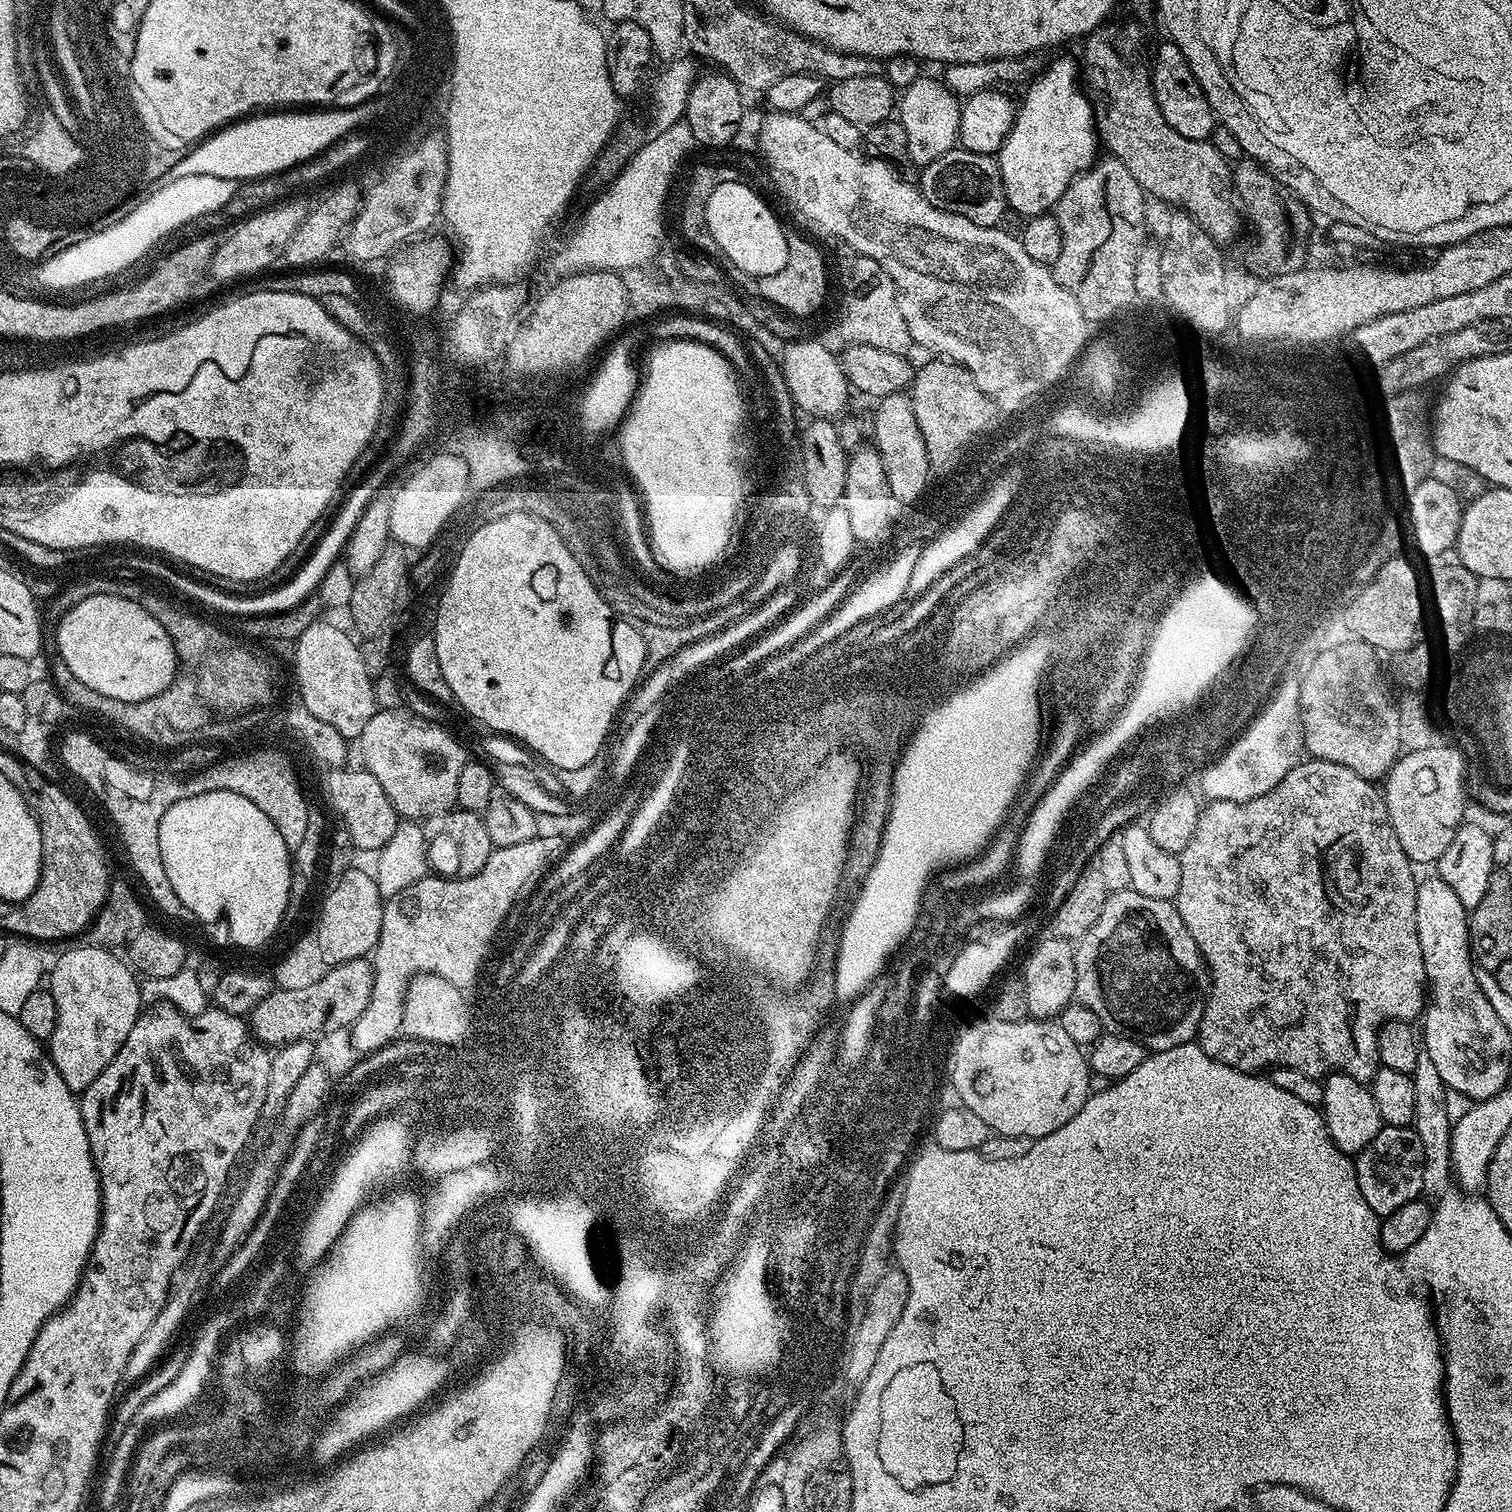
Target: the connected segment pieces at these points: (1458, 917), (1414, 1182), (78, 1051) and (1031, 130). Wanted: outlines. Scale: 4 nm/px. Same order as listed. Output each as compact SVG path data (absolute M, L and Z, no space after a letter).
M1433 878L1419 885L1416 889L1416 929L1418 942L1422 946L1422 962L1430 999L1422 1012L1424 1020L1424 1036L1422 1032L1422 1048L1434 1062L1435 1069L1441 1074L1445 1089L1461 1092L1469 1096L1469 1101L1489 1100L1510 1079L1508 1072L1508 1040L1510 1033L1502 1022L1498 1022L1498 1014L1481 990L1473 974L1474 961L1470 955L1469 913L1458 898L1458 894L1439 878Z
M1412 1126L1381 1127L1380 1133L1362 1151L1355 1153L1354 1163L1358 1190L1362 1190L1366 1206L1381 1218L1394 1214L1398 1206L1406 1206L1406 1202L1417 1199L1425 1191L1422 1142Z
M84 942L81 948L68 948L61 956L59 953L50 968L50 991L58 1002L58 1022L46 1048L66 1086L77 1094L110 1066L142 1011L137 973L116 955L115 951Z
M1056 60L1048 69L1046 68L1027 85L1029 88L1024 96L1024 105L1021 108L1019 105L1012 121L1010 134L1004 139L1004 144L998 153L1008 208L1024 216L1023 218L1042 216L1049 210L1055 209L1063 192L1070 187L1077 176L1093 166L1098 156L1098 153L1096 154L1098 133L1092 115L1092 102L1078 79L1077 61L1075 64L1072 60Z

